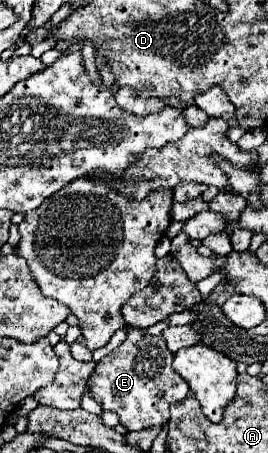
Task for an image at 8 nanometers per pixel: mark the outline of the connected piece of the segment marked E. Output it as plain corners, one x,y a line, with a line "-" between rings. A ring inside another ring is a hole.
125,327
125,341
105,355
89,377
91,397
103,407
119,415
119,423
127,431
141,431
169,421
169,405
189,395
189,385
173,369
173,353
167,349
161,335
147,335
145,329

